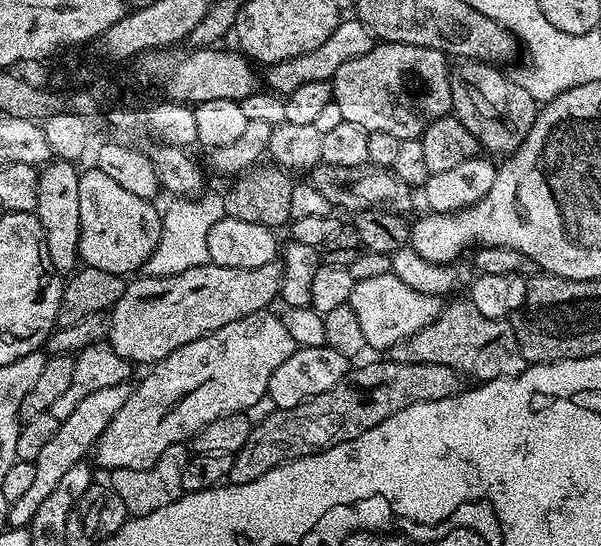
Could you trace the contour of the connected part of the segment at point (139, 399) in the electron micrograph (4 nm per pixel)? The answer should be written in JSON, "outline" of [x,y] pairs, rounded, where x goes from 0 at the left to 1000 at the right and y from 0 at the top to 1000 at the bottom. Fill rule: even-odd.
{"outline":[[[453,570],[409,577],[403,584],[389,584],[389,592],[376,592],[363,606],[343,614],[336,621],[323,621],[323,628],[309,628],[309,636],[296,636],[276,658],[260,663],[250,679],[220,714],[216,731],[203,738],[203,753],[183,767],[173,795],[160,810],[156,824],[158,850],[168,852],[175,863],[188,859],[221,859],[236,863],[250,855],[278,826],[281,819],[318,810],[326,795],[336,789],[356,767],[374,764],[384,756],[413,756],[434,733],[441,733],[449,687],[463,679],[463,670],[476,665],[496,634],[489,628],[473,597],[471,586]]]}

